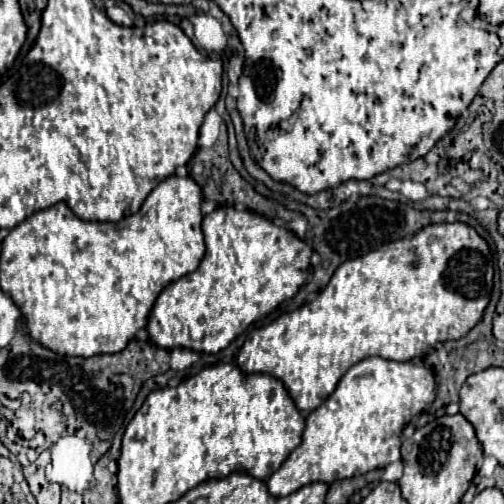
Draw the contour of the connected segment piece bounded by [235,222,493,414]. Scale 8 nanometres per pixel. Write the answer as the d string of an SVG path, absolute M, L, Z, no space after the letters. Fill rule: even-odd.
M461 222L431 224L413 238L387 242L367 256L343 262L313 302L279 316L267 326L251 330L235 362L243 374L255 372L279 378L297 410L307 414L321 406L335 390L339 378L363 358L381 356L385 360L405 362L421 356L437 342L465 336L489 304L487 284L491 288L491 282L493 256L489 244L471 226Z

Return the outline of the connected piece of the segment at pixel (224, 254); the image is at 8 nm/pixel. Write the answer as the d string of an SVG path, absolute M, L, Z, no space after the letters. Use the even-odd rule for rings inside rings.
M221 206L203 218L201 230L207 250L199 268L193 274L169 284L155 300L155 306L149 314L147 332L155 346L165 350L189 348L195 352L217 354L219 350L227 348L241 332L245 332L247 326L273 312L279 302L293 298L309 274L311 246L289 232L285 226L275 226L265 216L255 216L249 210L235 210L233 206Z

